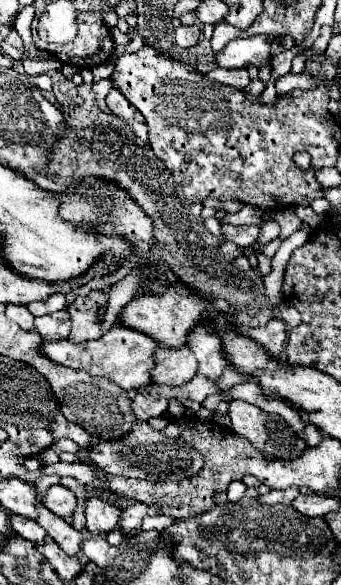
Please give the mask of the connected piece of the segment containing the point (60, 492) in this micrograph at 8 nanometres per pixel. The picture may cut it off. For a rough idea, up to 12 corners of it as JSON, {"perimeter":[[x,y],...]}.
{"perimeter":[[63,485],[49,487],[45,507],[61,517],[73,515],[75,493]]}

